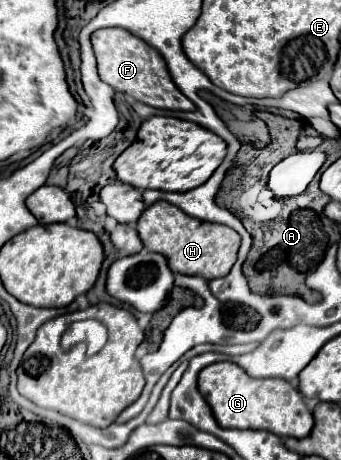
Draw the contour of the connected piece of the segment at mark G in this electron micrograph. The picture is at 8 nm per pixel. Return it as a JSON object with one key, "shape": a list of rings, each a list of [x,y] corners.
{"shape":[[[216,362],[198,374],[198,390],[206,398],[216,422],[222,428],[268,430],[276,436],[304,438],[314,426],[314,416],[304,404],[304,396],[286,380],[256,380],[234,362]]]}

